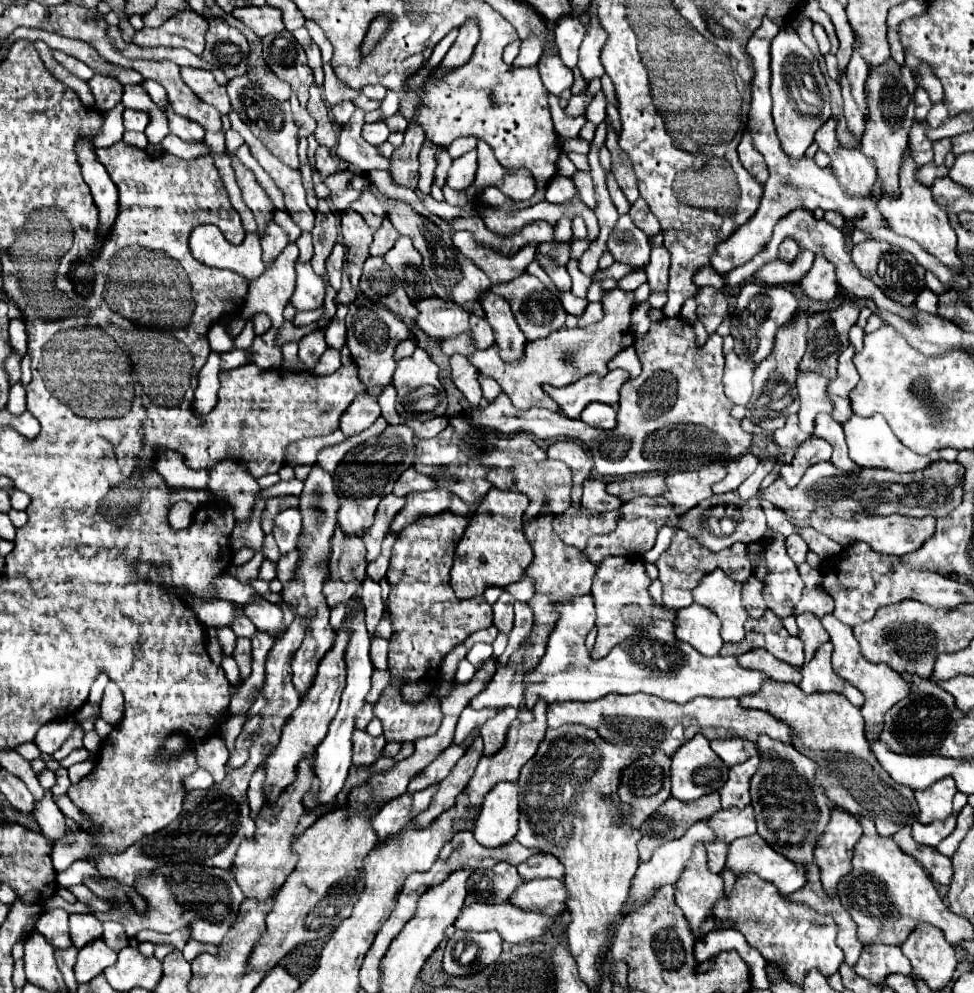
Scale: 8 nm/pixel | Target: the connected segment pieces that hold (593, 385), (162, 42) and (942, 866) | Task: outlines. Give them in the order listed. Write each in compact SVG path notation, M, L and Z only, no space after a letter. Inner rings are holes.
M623 369L609 371L605 377L599 377L595 373L565 385L565 387L547 387L545 391L559 403L563 413L571 419L577 419L581 411L593 403L607 403L607 405L617 405L619 403L619 391L621 387L629 381L629 373Z
M177 11L157 29L143 27L135 31L133 43L139 47L183 47L195 55L205 49L205 33L209 23L195 11Z
M905 825L899 833L893 835L895 843L901 847L901 851L905 851L907 855L915 857L923 869L931 875L931 879L935 883L941 883L941 885L949 885L951 881L951 875L953 875L953 869L951 869L951 859L947 859L945 855L941 855L939 851L935 851L933 847L925 847L925 845L919 845L913 841L911 837L911 831L909 831L909 825Z

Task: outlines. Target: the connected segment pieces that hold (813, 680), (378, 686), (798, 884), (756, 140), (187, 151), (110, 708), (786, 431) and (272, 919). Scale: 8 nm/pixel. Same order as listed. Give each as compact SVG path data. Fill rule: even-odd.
M823 643L815 651L815 657L807 665L801 667L803 679L801 679L799 687L807 695L811 695L815 691L843 693L855 707L861 707L863 705L863 693L859 689L855 689L851 683L847 683L835 675L833 667L831 667L831 651L833 651L831 643Z
M375 669L372 674L372 687L369 694L366 697L366 702L374 705L375 701L378 701L379 695L383 693L384 686L390 682L390 671L387 670L377 670ZM373 699L373 701L371 701Z
M759 835L737 839L729 847L727 867L731 867L735 875L755 873L771 881L785 895L799 891L807 881L803 865L795 865L787 857L771 849L771 845L767 845L767 841L763 841L763 837Z
M763 19L761 27L747 41L747 53L749 53L749 57L753 59L753 65L755 65L753 101L751 101L751 111L749 111L749 119L747 119L747 131L753 137L753 147L765 157L765 163L769 167L769 179L765 183L765 193L763 193L759 211L745 225L741 225L727 241L723 241L715 247L715 253L711 253L711 265L719 273L729 273L731 269L747 263L753 255L757 255L767 245L777 221L799 205L803 205L807 209L821 207L824 211L839 211L847 221L855 219L863 211L865 217L855 223L857 229L869 231L875 239L881 239L881 241L893 243L901 249L907 249L909 239L899 237L895 231L891 231L891 227L887 227L887 221L881 217L873 199L865 199L865 203L863 203L863 197L847 197L847 193L843 193L843 187L839 185L839 181L835 179L831 169L821 169L821 167L815 165L813 159L807 159L807 157L803 157L799 161L791 161L783 153L779 139L777 139L777 133L775 133L773 119L771 119L771 93L769 93L769 85L771 85L771 67L769 67L771 53L769 53L769 47L771 47L771 41L777 33L779 33L779 27L775 25L775 21Z
M169 133L163 141L161 141L161 147L167 151L167 153L173 153L181 159L191 159L191 157L199 157L201 153L209 153L211 151L205 147L205 145L187 145L187 141L175 137L173 133Z
M109 681L109 685L105 687L101 701L101 717L111 725L117 725L123 717L123 693L113 681Z
M789 415L785 427L783 427L783 429L777 429L777 431L773 433L773 437L775 437L775 441L781 445L781 449L783 449L783 459L785 459L785 461L791 461L793 455L795 455L795 451L797 451L797 447L807 439L807 435L805 435L805 433L799 429L799 425L797 425L797 415Z
M355 787L347 821L343 819L347 811L337 809L335 813L321 817L307 833L303 833L303 837L299 837L299 841L295 841L293 851L299 855L297 867L279 889L275 905L265 919L265 933L257 939L249 957L251 969L267 973L295 945L329 939L341 921L351 915L355 901L359 899L359 889L363 889L363 859L377 843L377 835L369 823L377 809L377 803L369 795L369 787Z

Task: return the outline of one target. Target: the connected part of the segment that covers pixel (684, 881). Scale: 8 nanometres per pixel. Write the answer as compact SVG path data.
M695 845L691 859L675 883L675 903L685 913L695 935L699 935L701 923L709 917L719 897L723 897L723 879L709 873L705 847Z

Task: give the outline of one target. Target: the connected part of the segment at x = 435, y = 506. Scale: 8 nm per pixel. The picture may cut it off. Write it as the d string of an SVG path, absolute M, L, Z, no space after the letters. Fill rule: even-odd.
M431 489L423 493L411 493L407 495L405 507L395 515L395 521L389 527L389 533L399 533L405 525L427 517L427 515L439 515L449 509L451 503L451 493L447 489Z

